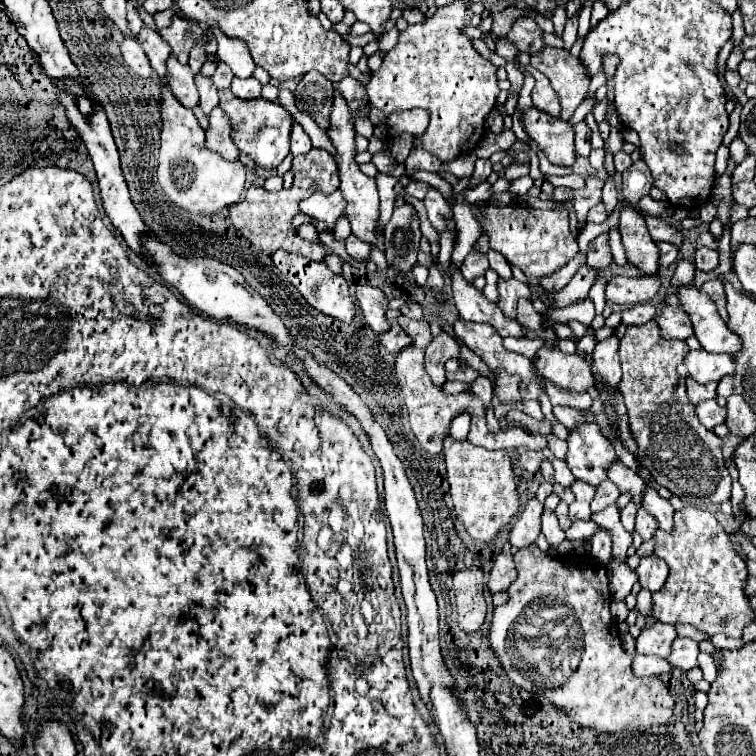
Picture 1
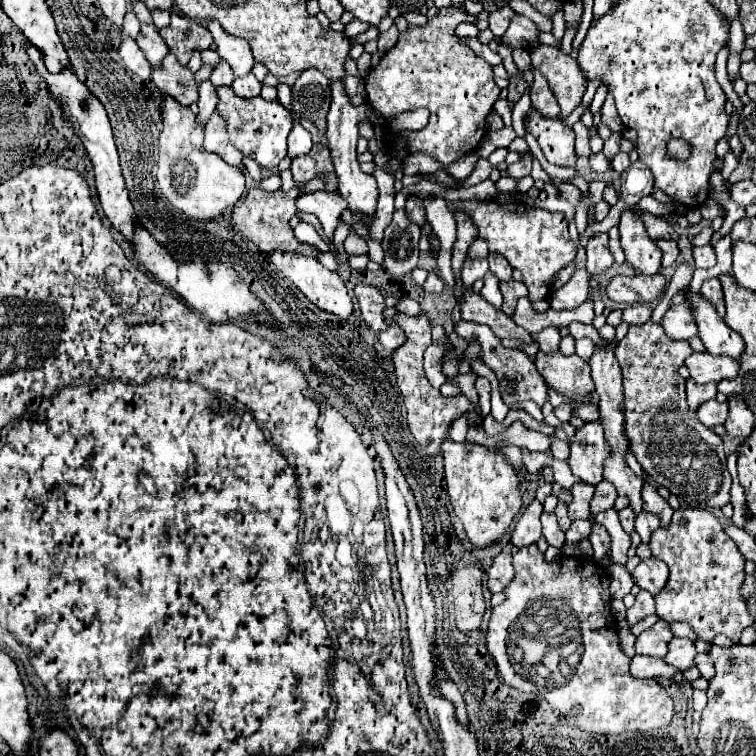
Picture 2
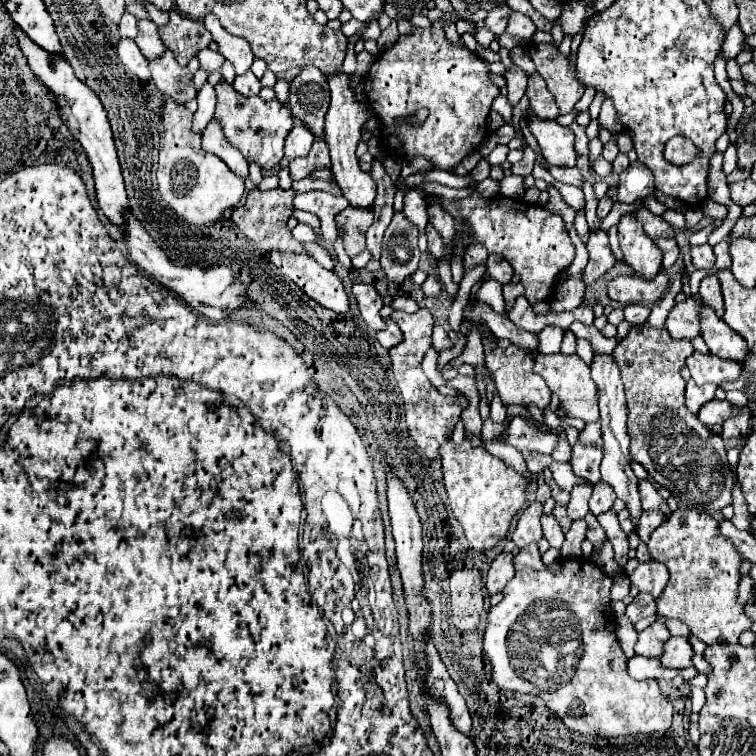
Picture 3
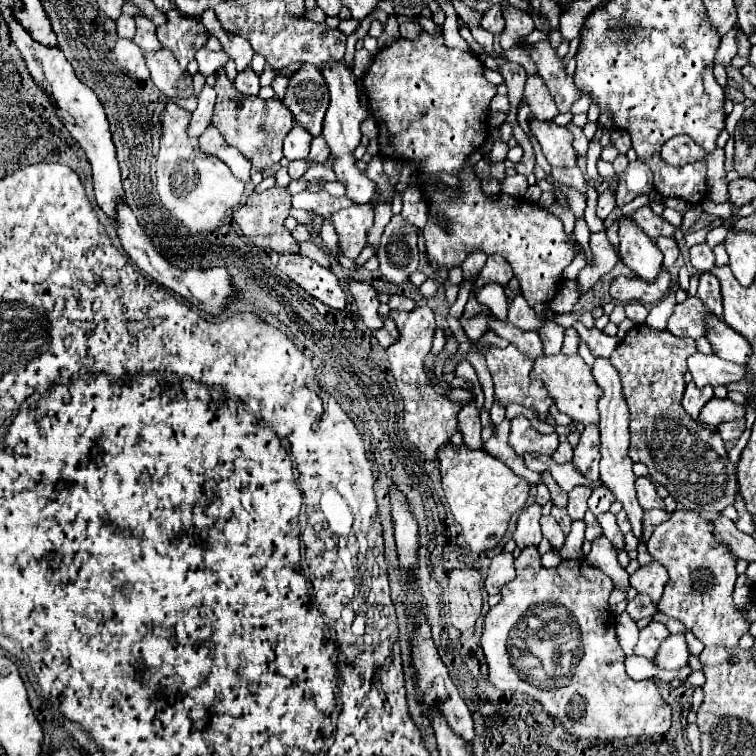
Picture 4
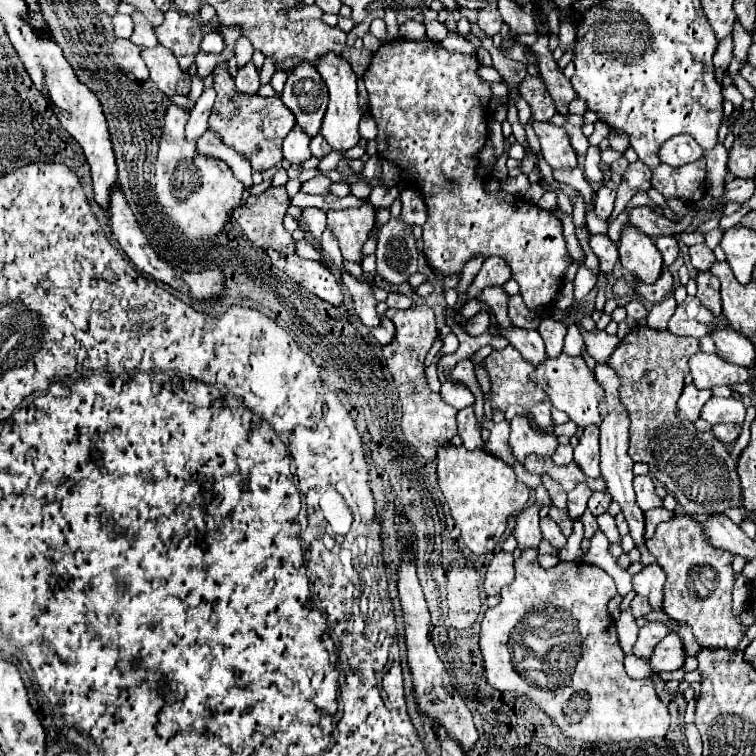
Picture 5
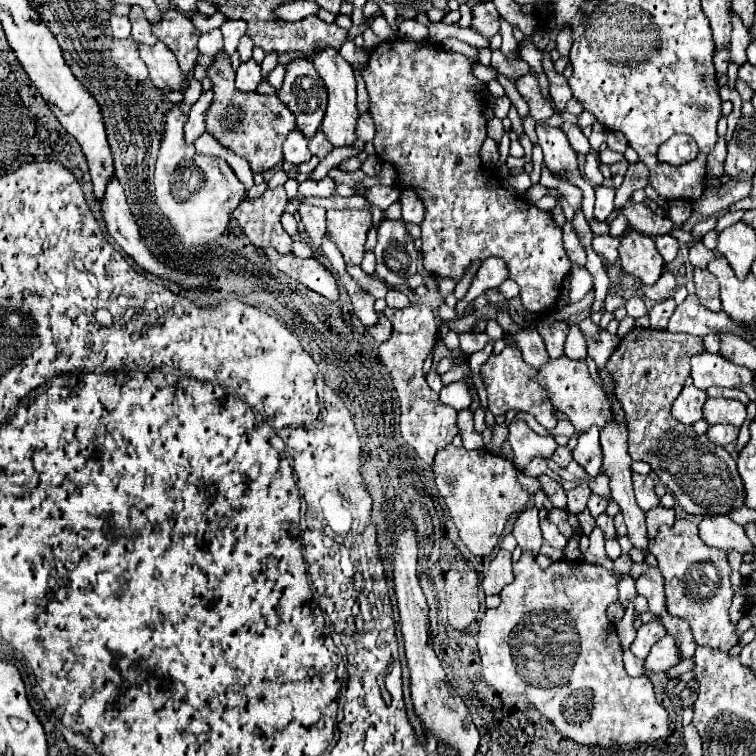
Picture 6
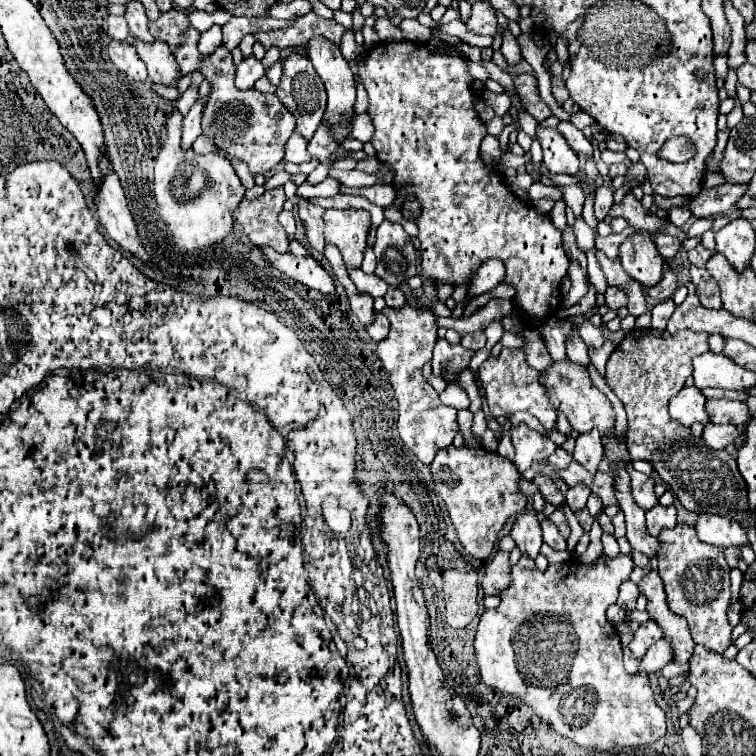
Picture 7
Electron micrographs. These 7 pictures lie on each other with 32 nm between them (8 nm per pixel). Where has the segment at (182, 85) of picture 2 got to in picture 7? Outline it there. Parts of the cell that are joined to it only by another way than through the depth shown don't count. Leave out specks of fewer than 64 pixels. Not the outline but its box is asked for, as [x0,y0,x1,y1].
[132,40,180,86]

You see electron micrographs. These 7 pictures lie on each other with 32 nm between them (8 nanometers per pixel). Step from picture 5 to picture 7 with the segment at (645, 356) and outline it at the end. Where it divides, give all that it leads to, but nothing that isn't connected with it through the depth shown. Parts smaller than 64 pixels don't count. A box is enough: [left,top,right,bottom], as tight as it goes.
[606,328,748,518]

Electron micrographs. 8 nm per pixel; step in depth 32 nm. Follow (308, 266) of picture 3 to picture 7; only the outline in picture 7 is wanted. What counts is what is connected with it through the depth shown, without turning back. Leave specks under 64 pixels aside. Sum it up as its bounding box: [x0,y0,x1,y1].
[262,248,334,294]

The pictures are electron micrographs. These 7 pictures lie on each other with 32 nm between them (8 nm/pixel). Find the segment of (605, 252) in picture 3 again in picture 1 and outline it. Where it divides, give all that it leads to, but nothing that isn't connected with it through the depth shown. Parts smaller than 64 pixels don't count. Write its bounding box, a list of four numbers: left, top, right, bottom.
[586,234,612,272]

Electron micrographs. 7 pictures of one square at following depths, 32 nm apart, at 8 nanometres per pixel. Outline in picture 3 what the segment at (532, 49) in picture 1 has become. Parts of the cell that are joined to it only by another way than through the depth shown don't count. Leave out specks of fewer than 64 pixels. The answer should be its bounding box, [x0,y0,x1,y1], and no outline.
[498,12,536,50]

